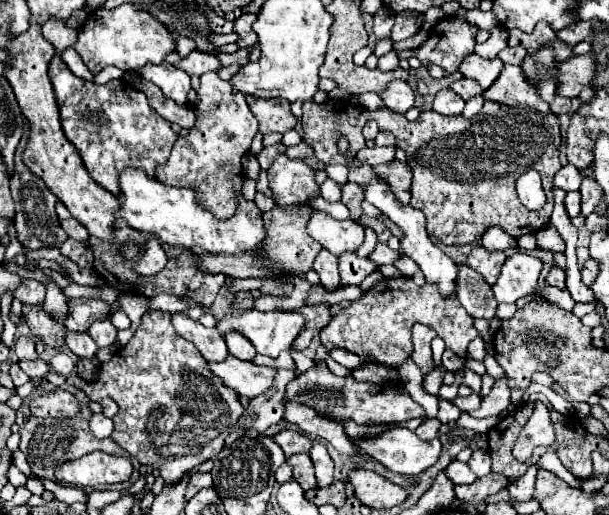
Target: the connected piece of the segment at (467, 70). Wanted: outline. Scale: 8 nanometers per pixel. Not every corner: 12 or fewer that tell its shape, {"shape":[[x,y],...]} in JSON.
{"shape":[[467,55],[459,67],[463,77],[483,89],[497,81],[501,59]]}

